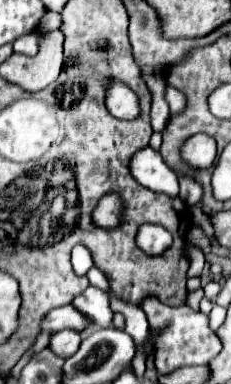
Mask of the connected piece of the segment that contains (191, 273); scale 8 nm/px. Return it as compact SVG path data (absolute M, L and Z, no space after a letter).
M188 245L188 249L190 252L190 267L187 271L187 279L192 277L200 278L206 261L205 256L199 249L195 249L195 247L191 245Z

